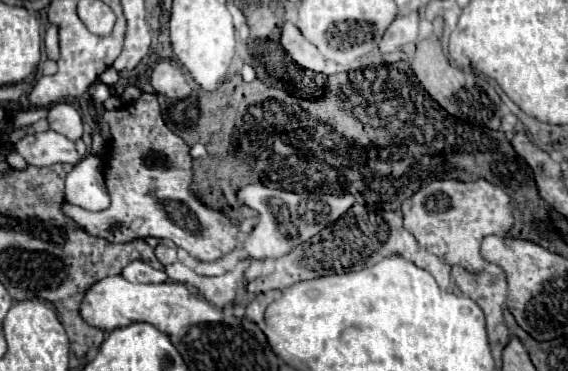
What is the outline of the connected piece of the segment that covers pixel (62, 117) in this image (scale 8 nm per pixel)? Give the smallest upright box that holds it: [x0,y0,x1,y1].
[49,103,83,141]

